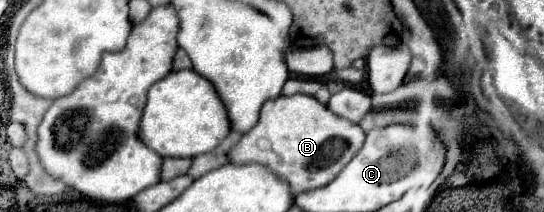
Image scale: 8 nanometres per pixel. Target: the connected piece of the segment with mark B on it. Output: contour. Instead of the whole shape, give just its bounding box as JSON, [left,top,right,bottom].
[230,96,366,196]

